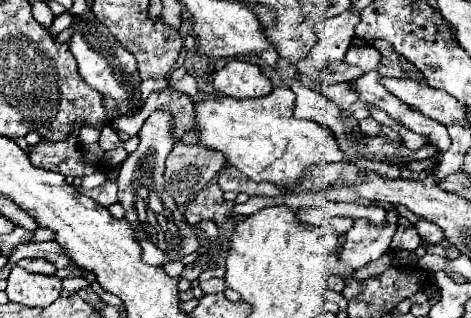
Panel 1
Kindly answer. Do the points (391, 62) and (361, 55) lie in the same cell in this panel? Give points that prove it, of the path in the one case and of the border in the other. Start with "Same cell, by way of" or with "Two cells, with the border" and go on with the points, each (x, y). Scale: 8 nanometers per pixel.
Two cells, with the border (373, 43), (373, 45), (380, 51), (381, 54), (381, 60), (380, 63), (377, 65), (377, 70)

